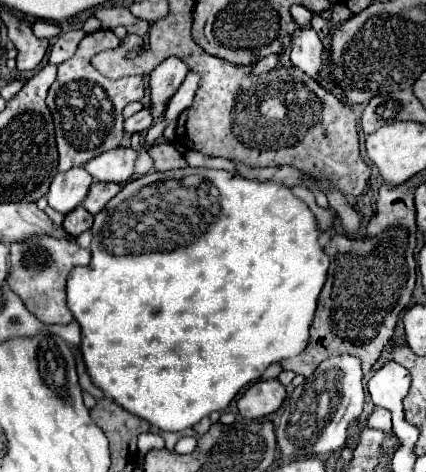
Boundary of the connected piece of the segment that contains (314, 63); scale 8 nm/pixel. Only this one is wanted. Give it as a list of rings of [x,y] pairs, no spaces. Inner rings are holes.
[[[300,27],[294,33],[292,53],[290,53],[292,65],[302,69],[306,75],[310,75],[316,81],[320,79],[320,73],[324,69],[322,53],[324,53],[324,45],[322,45],[322,41],[314,29],[302,29]]]

